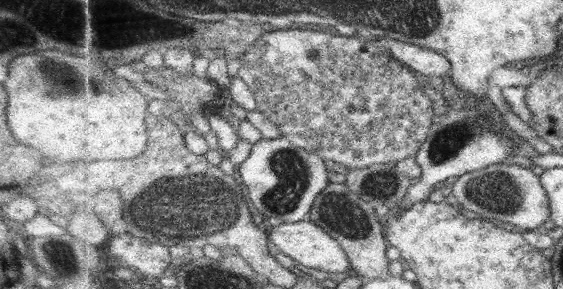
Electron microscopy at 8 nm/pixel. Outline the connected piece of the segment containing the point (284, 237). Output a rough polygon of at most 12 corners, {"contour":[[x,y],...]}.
{"contour":[[306,218],[269,229],[270,241],[300,264],[351,273],[329,232]]}

